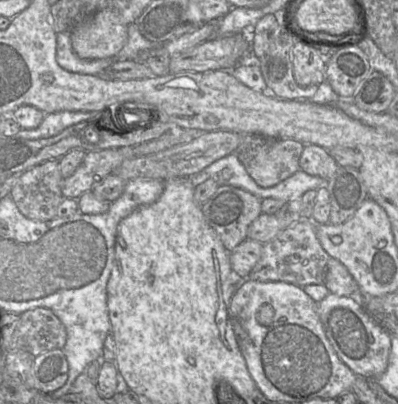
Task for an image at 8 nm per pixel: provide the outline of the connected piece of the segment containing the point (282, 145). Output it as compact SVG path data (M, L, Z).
M259 134L243 135L236 154L250 177L263 188L277 185L300 169L304 144Z

